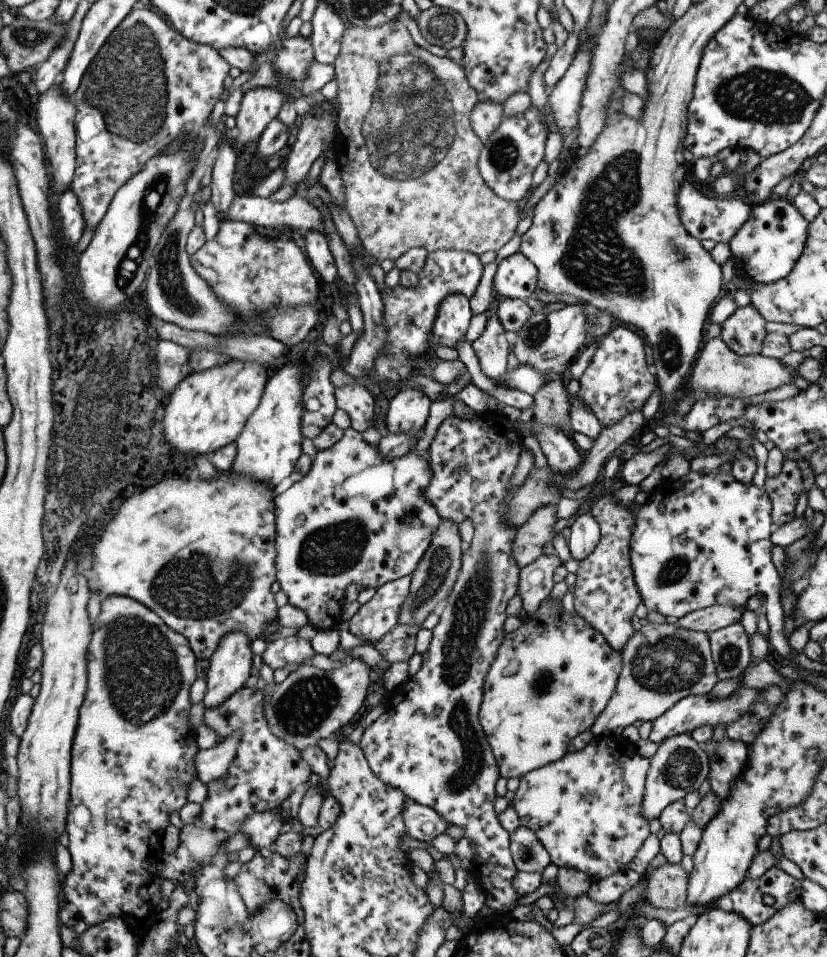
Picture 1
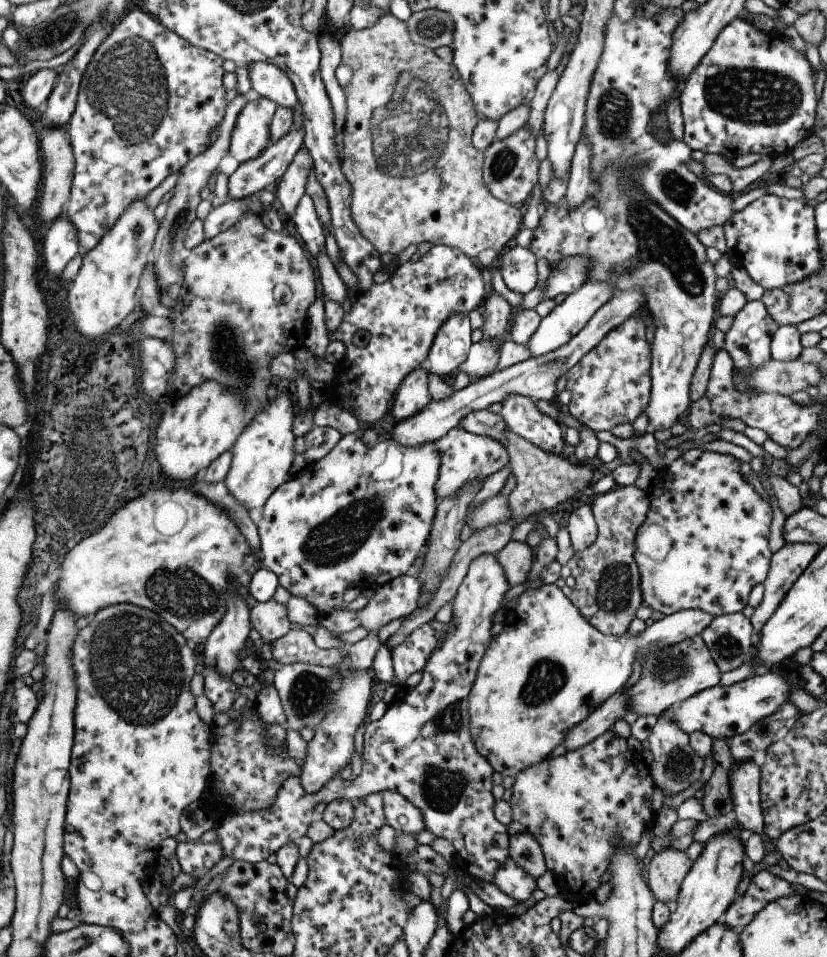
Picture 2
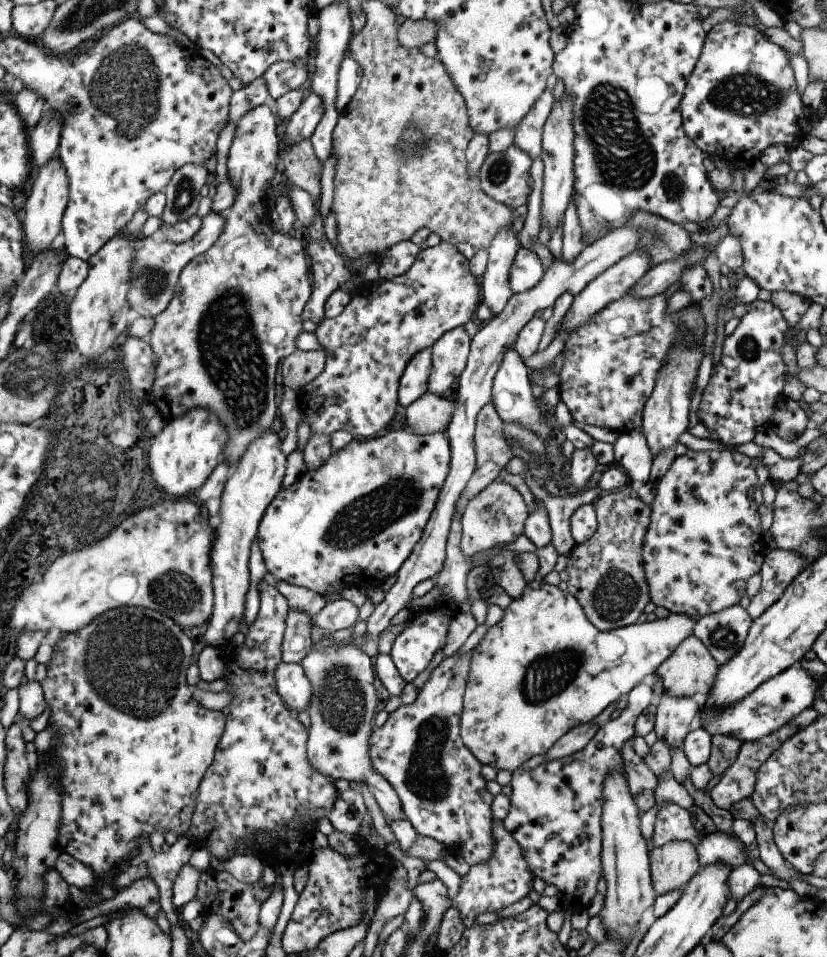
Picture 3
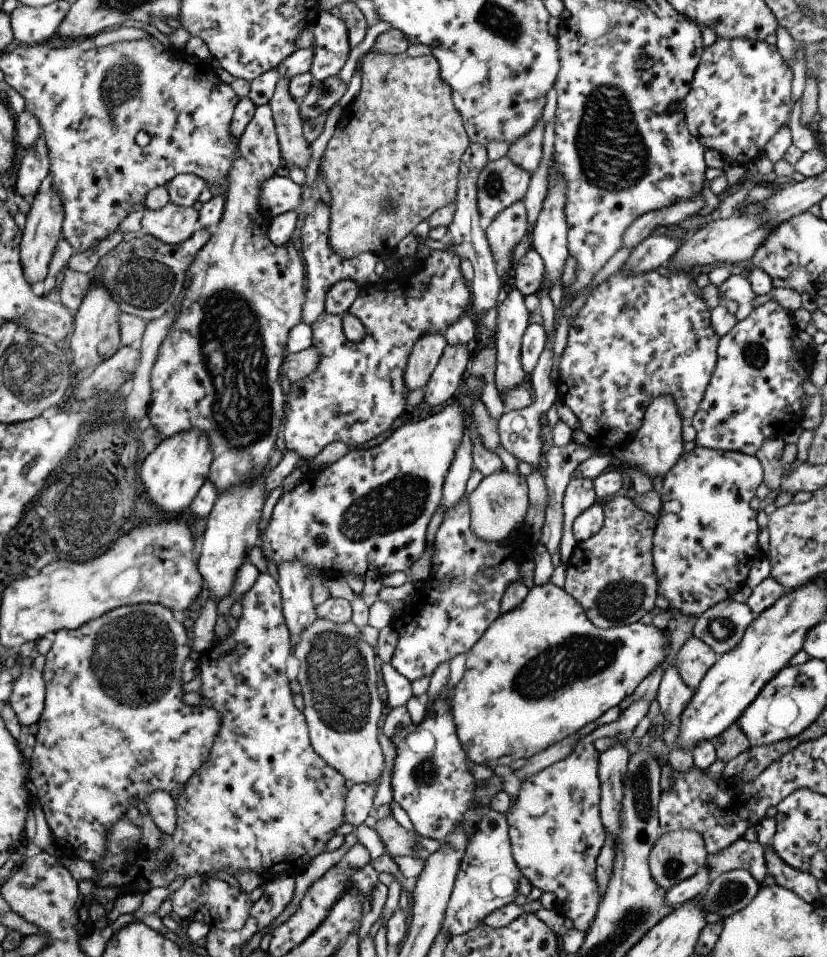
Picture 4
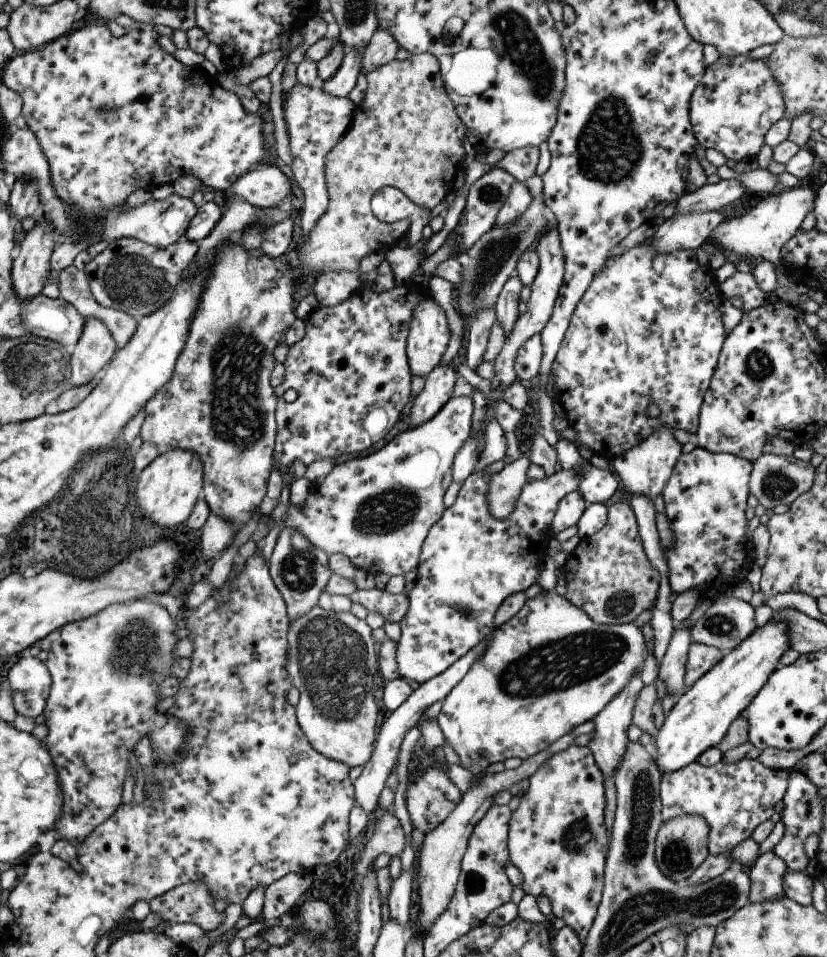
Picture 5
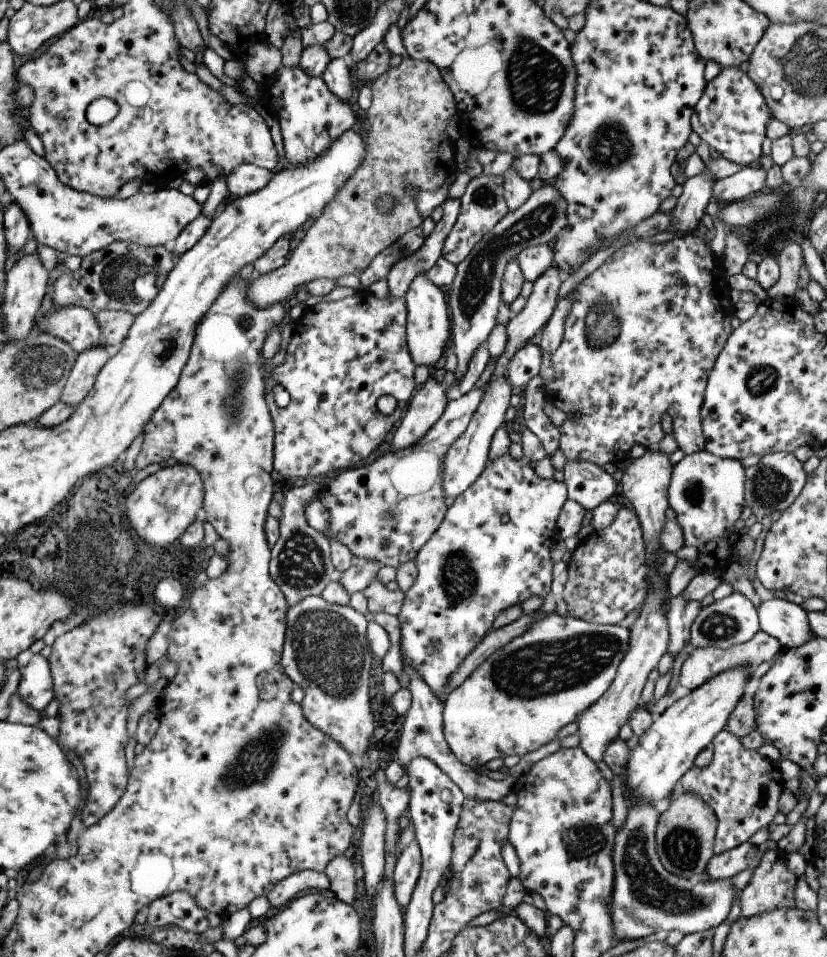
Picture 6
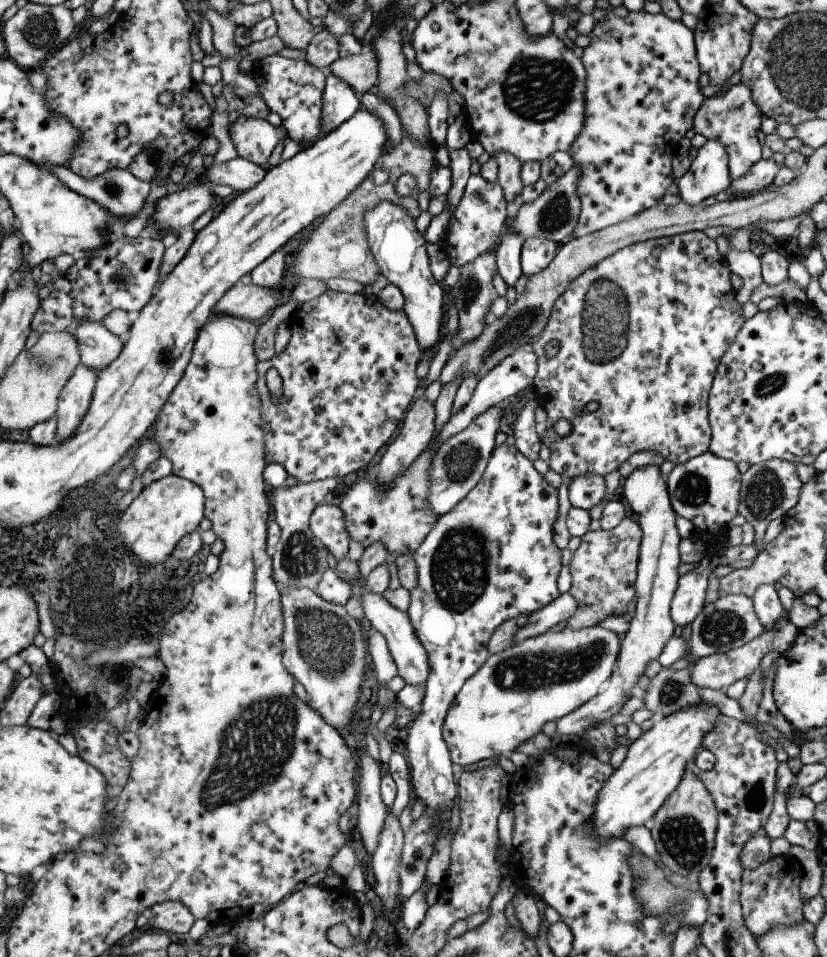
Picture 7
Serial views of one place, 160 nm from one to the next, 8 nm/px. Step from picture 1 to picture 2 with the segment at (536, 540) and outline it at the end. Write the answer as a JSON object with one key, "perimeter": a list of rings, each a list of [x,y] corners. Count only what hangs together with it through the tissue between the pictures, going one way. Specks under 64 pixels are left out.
{"perimeter":[[[525,541],[507,542],[494,556],[497,564],[503,568],[503,576],[509,587],[526,582],[534,554]]]}

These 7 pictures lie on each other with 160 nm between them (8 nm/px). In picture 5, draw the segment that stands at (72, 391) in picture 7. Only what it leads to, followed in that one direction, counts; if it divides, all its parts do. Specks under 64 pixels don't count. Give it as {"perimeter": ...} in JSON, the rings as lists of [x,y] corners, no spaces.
{"perimeter":[[[86,318],[68,362],[69,386],[95,381],[116,350],[107,327],[96,318]]]}

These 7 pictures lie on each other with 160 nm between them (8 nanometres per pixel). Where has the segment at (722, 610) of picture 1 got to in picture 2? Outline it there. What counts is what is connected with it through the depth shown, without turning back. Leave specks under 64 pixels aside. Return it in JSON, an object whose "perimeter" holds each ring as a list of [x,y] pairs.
{"perimeter":[[[553,583],[527,589],[518,596],[514,608],[506,610],[501,630],[492,634],[467,696],[469,736],[477,754],[502,777],[515,777],[521,770],[542,762],[563,742],[573,726],[580,724],[629,683],[640,658],[655,654],[655,650],[663,650],[663,646],[675,646],[677,642],[700,635],[713,618],[701,610],[684,609],[665,615],[657,622],[648,622],[639,635],[627,631],[621,636],[605,635],[593,628]]]}

